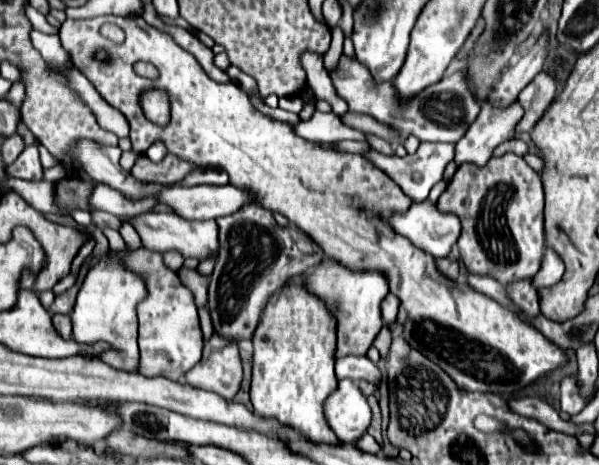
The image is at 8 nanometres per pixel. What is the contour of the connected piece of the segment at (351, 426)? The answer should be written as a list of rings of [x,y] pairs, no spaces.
[[[342,379],[338,391],[326,401],[326,417],[332,431],[344,443],[356,443],[368,429],[372,411],[352,379]]]

